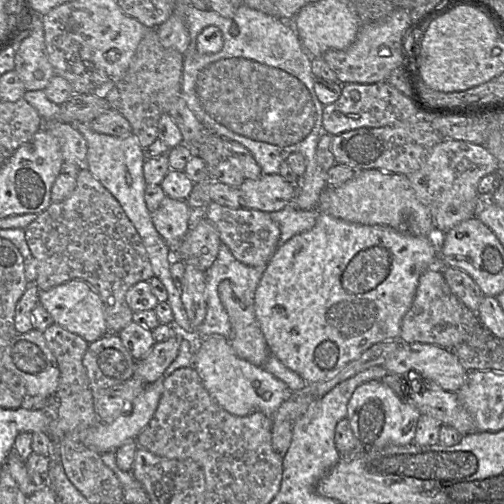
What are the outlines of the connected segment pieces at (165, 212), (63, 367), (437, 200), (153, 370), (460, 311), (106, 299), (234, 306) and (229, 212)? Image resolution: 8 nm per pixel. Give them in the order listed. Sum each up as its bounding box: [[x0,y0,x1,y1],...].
[[151,195,189,259],[43,323,100,431],[407,140,497,233],[133,334,182,384],[401,269,484,349],[25,168,154,334],[218,280,270,366],[206,201,280,266]]

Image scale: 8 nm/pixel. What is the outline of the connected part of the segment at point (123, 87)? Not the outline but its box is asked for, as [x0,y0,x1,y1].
[106,29,184,149]

